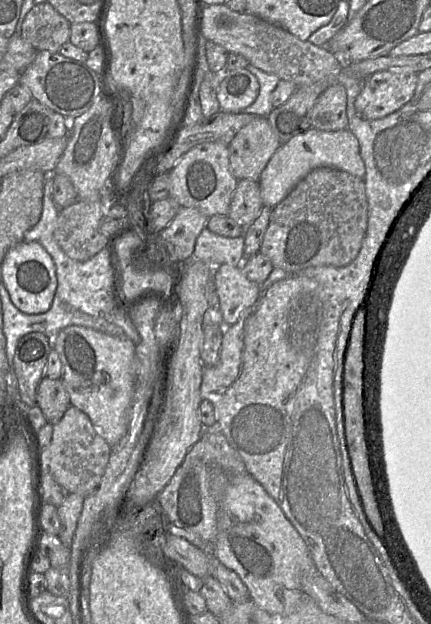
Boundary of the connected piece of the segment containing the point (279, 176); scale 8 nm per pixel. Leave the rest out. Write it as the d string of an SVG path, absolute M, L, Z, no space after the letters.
M311 127L293 136L287 143L281 144L259 177L263 204L268 207L275 207L299 181L318 167L332 167L364 178L365 165L360 154L359 141L348 128L338 131L323 131Z

